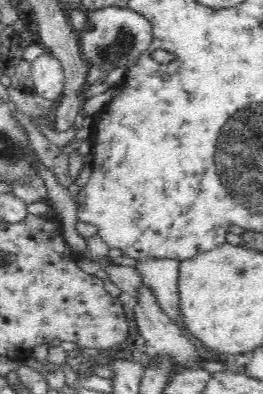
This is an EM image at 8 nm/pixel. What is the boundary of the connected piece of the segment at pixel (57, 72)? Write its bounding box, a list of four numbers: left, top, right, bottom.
[30,51,66,104]

